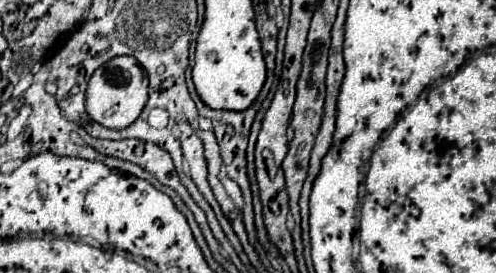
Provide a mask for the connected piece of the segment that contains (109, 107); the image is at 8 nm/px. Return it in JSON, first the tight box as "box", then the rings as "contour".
{"box":[85,55,149,129],"contour":[[[129,55],[115,57],[105,65],[101,65],[91,75],[87,87],[87,103],[85,103],[87,113],[95,123],[101,123],[103,127],[125,129],[141,115],[147,103],[147,87],[149,87],[149,79],[135,57]]]}

